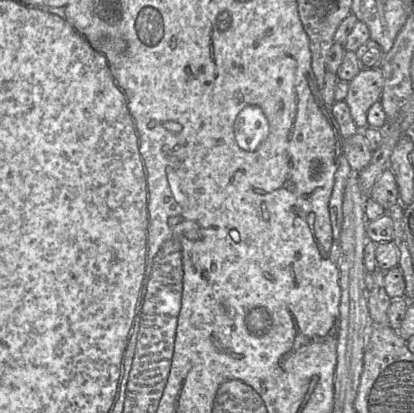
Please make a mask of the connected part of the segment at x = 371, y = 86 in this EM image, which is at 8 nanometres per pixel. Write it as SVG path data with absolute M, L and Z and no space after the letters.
M380 67L363 68L349 82L344 101L349 107L353 122L360 130L368 126L368 110L375 102L380 102L383 85L384 76Z

